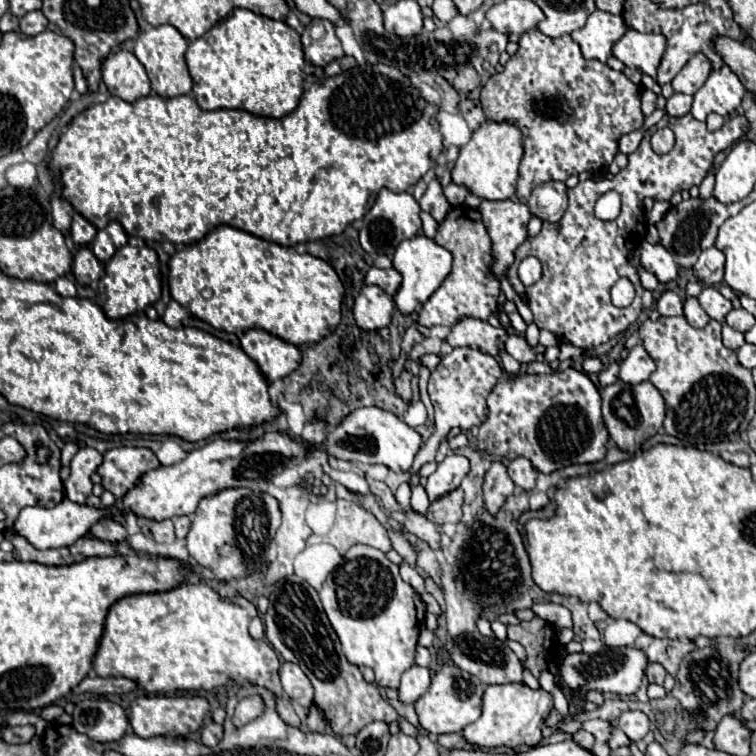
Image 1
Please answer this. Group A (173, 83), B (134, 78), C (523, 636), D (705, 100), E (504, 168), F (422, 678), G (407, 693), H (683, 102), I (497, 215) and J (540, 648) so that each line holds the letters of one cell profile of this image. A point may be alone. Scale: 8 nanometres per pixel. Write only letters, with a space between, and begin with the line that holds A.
A
B
C J
D
E
F G
H
I

